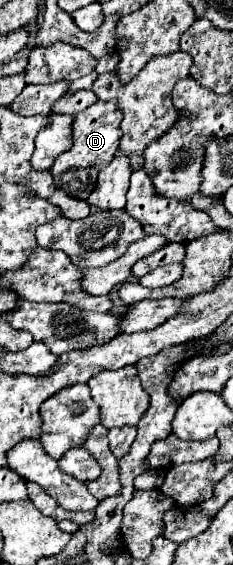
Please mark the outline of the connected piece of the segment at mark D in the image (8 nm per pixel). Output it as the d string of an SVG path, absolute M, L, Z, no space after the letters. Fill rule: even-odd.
M98 100L96 104L92 104L90 108L74 116L74 126L72 126L74 146L68 152L60 154L52 166L54 182L62 192L78 200L86 200L86 196L90 196L90 192L96 188L98 170L110 164L110 160L116 156L120 136L122 136L120 122L122 122L122 112L116 100L110 100L110 102Z

